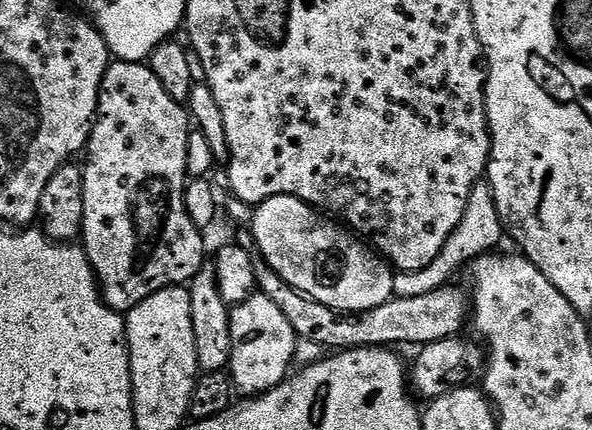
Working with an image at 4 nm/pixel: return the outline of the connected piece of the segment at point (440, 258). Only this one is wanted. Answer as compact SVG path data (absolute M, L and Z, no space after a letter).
M481 180L476 183L475 188L470 192L468 203L466 204L466 212L462 216L458 228L454 228L450 240L446 240L446 244L438 252L436 259L430 264L426 264L426 268L402 270L393 273L395 297L423 296L428 292L434 292L435 289L442 289L442 287L449 285L453 281L452 276L462 266L467 267L473 259L495 251L499 247L496 245L499 244L500 237L503 239L505 234L505 228L498 216L498 208L494 204L492 190L487 181Z

